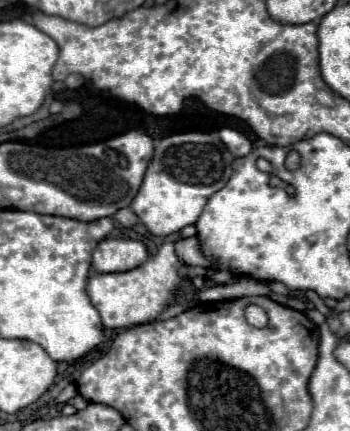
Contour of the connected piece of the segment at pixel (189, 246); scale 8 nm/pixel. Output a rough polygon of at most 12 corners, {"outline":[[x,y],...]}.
{"outline":[[196,236],[176,241],[176,255],[186,265],[210,267]]}

